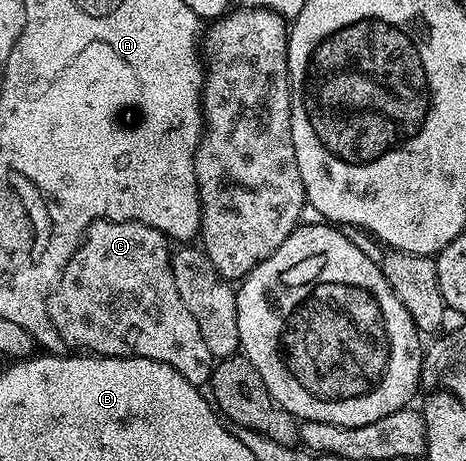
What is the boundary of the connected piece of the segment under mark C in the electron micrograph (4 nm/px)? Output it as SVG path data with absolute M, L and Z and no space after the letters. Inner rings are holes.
M98 220L90 223L85 229L85 236L77 250L71 255L71 259L65 265L61 277L57 281L55 291L49 294L49 318L57 334L64 339L66 346L84 351L89 355L98 357L142 357L143 359L155 359L167 363L167 367L175 367L183 379L187 379L192 385L201 386L209 383L209 376L213 374L215 358L211 351L207 351L207 343L203 343L203 334L199 331L199 323L195 323L195 315L183 307L183 299L179 299L179 291L175 291L175 279L171 275L171 241L165 234L160 233L155 227L144 225L142 221L105 221Z

